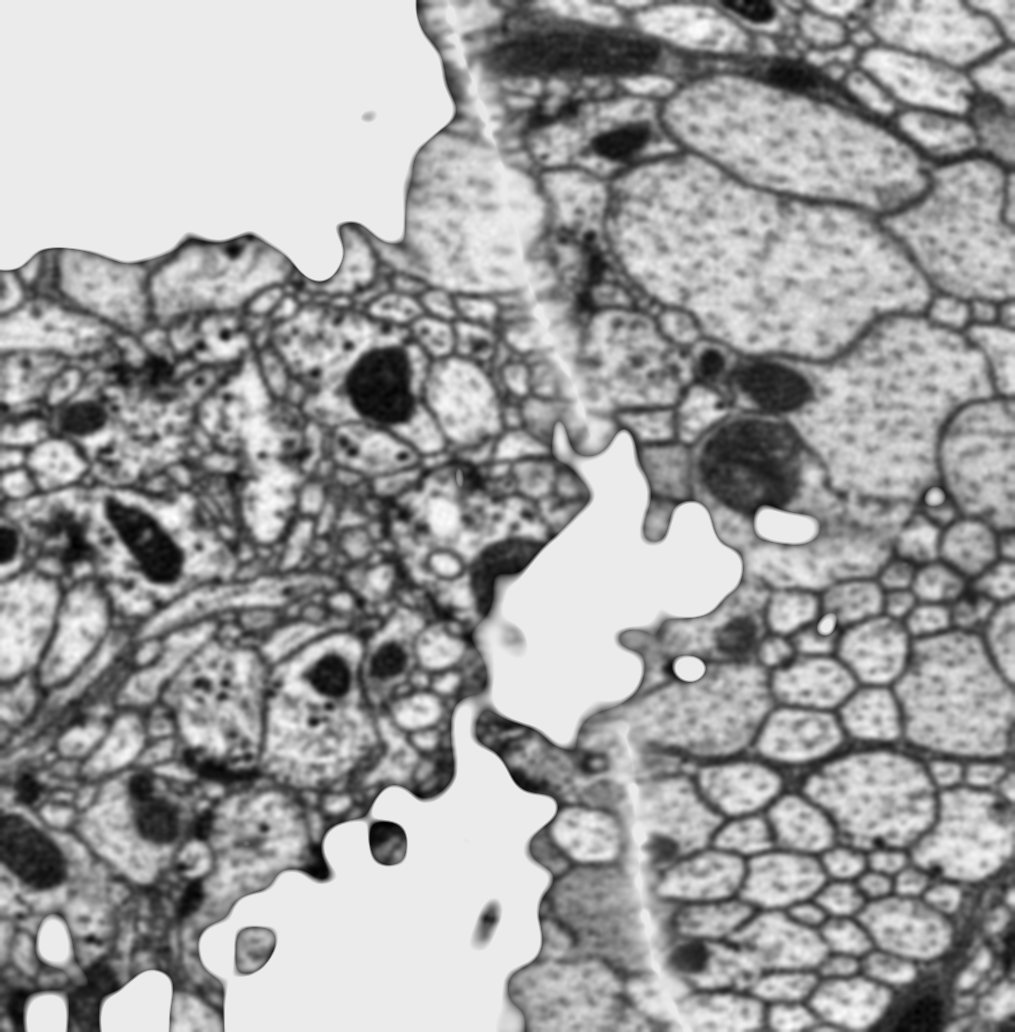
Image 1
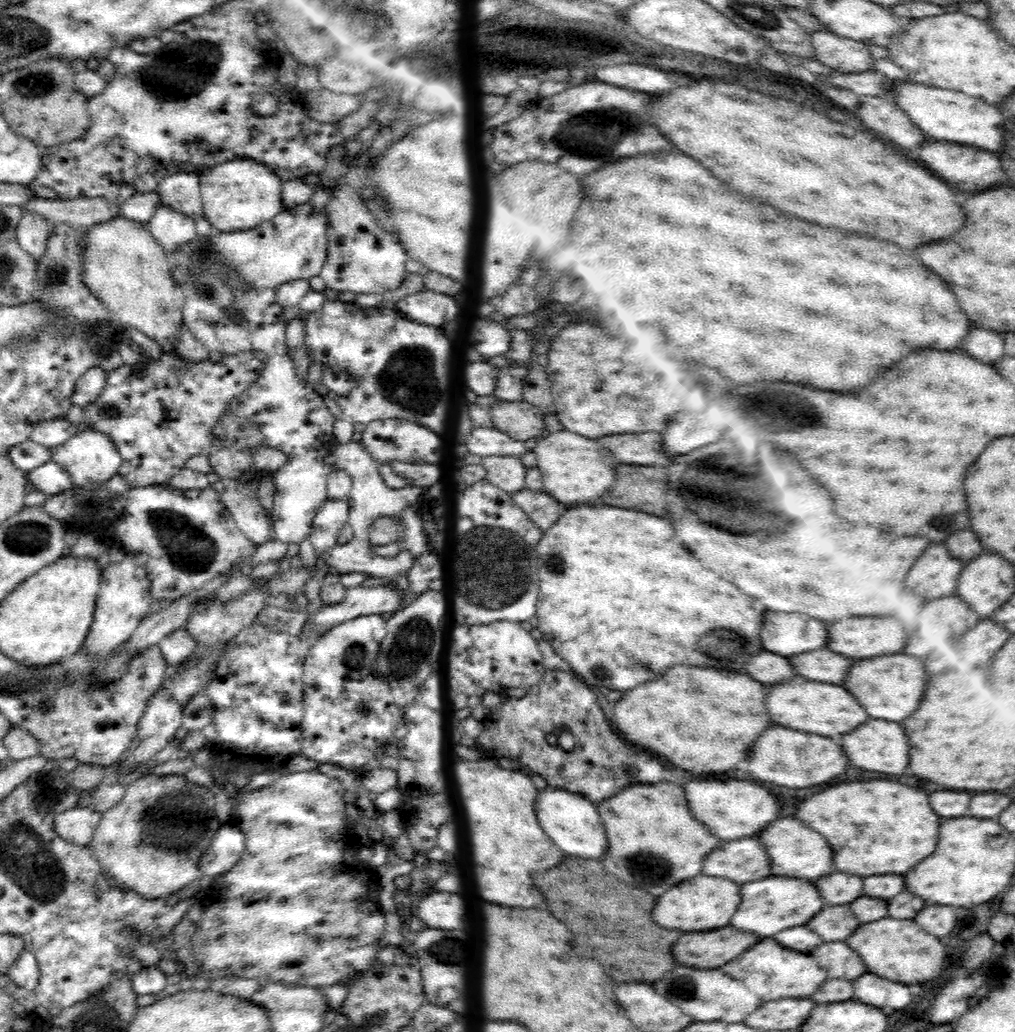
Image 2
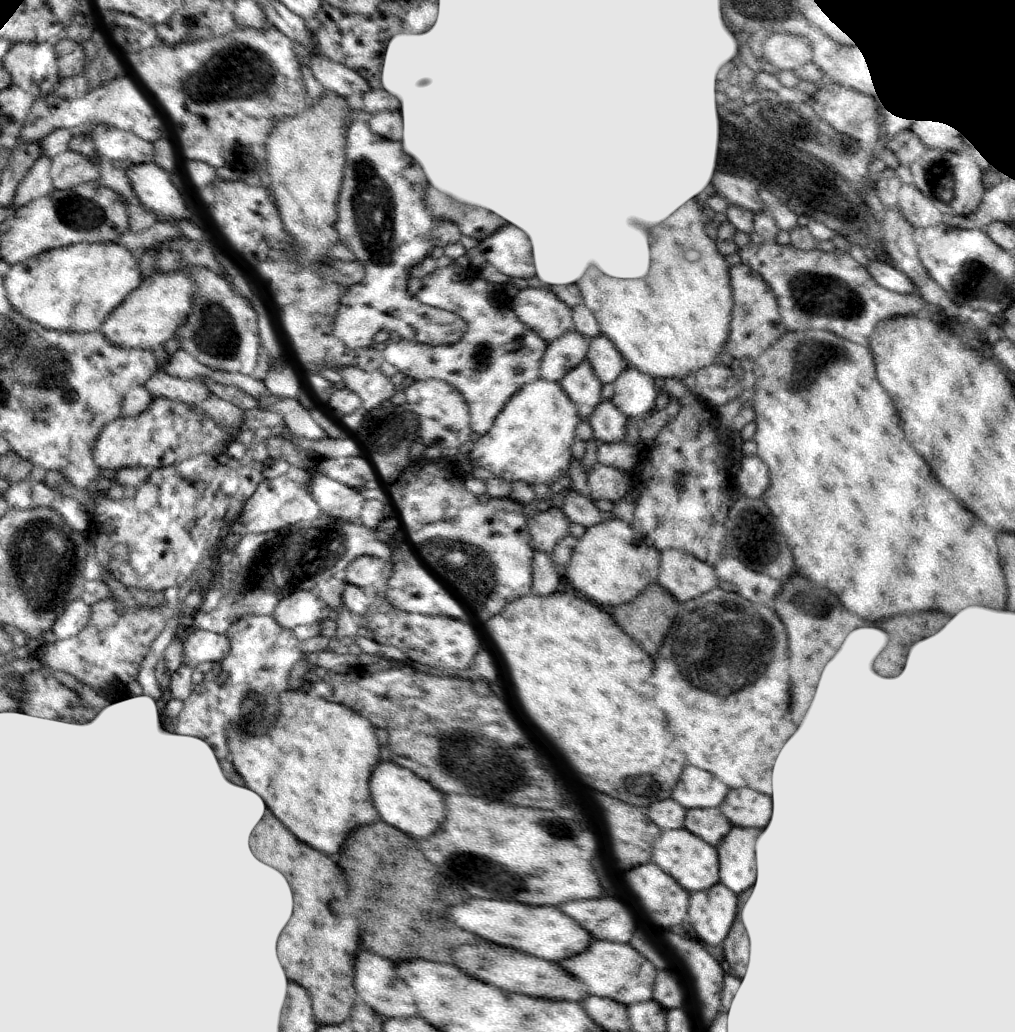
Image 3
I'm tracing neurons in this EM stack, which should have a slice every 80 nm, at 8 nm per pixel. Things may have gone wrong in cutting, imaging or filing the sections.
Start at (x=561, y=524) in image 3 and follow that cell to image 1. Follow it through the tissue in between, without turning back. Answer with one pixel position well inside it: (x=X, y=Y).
(x=534, y=477)

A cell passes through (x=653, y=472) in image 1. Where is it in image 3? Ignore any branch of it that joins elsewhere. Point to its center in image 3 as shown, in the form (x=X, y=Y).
(x=648, y=618)

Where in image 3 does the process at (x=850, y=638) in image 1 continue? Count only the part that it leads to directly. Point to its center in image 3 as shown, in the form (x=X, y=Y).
(x=745, y=857)

